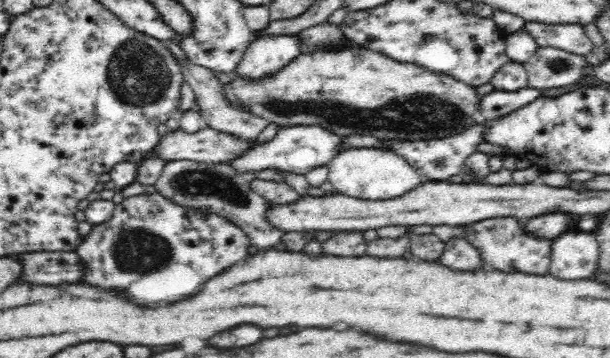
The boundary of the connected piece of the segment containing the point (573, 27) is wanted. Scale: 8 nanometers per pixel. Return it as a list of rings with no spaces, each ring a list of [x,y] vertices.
[[[526,22],[524,29],[535,39],[539,47],[557,48],[585,57],[594,48],[581,24],[545,24]]]

